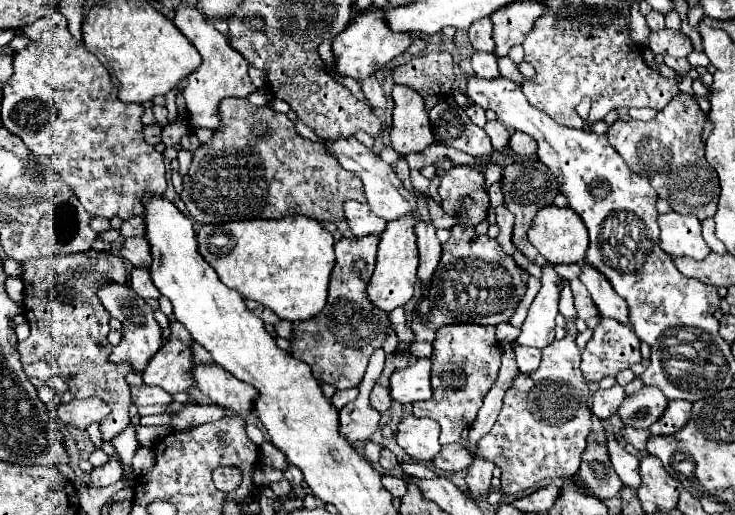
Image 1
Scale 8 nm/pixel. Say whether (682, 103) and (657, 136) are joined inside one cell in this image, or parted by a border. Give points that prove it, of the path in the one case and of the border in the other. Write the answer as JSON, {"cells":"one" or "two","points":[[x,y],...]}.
{"cells":"one","points":[[668,118]]}

